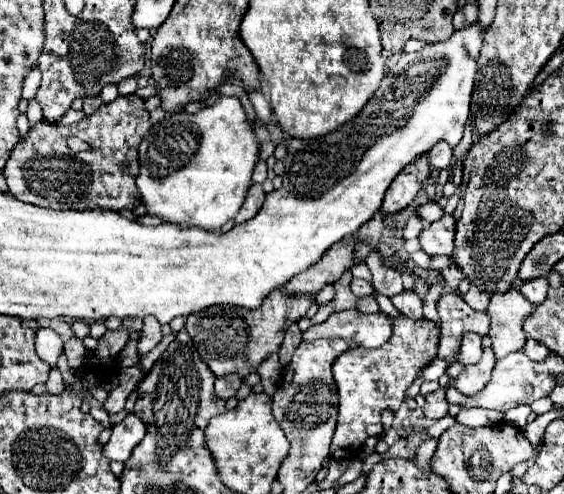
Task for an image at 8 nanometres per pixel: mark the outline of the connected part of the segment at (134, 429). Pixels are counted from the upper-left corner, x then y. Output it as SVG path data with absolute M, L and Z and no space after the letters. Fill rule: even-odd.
M129 413L121 423L113 425L113 433L109 443L103 447L103 455L115 461L127 461L131 451L137 443L141 443L145 435L145 423L135 415Z

